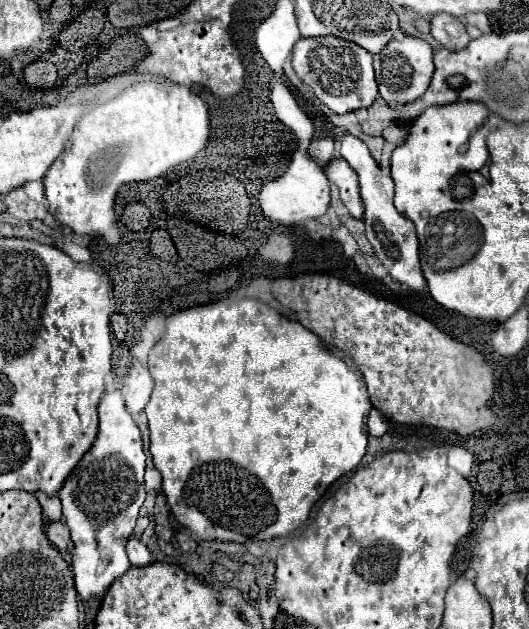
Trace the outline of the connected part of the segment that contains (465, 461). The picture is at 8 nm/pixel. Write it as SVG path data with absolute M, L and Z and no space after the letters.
M452 446L450 452L448 452L448 462L450 462L452 468L460 470L460 474L468 478L474 458L472 458L472 454L470 454L466 448L462 448L462 446Z

